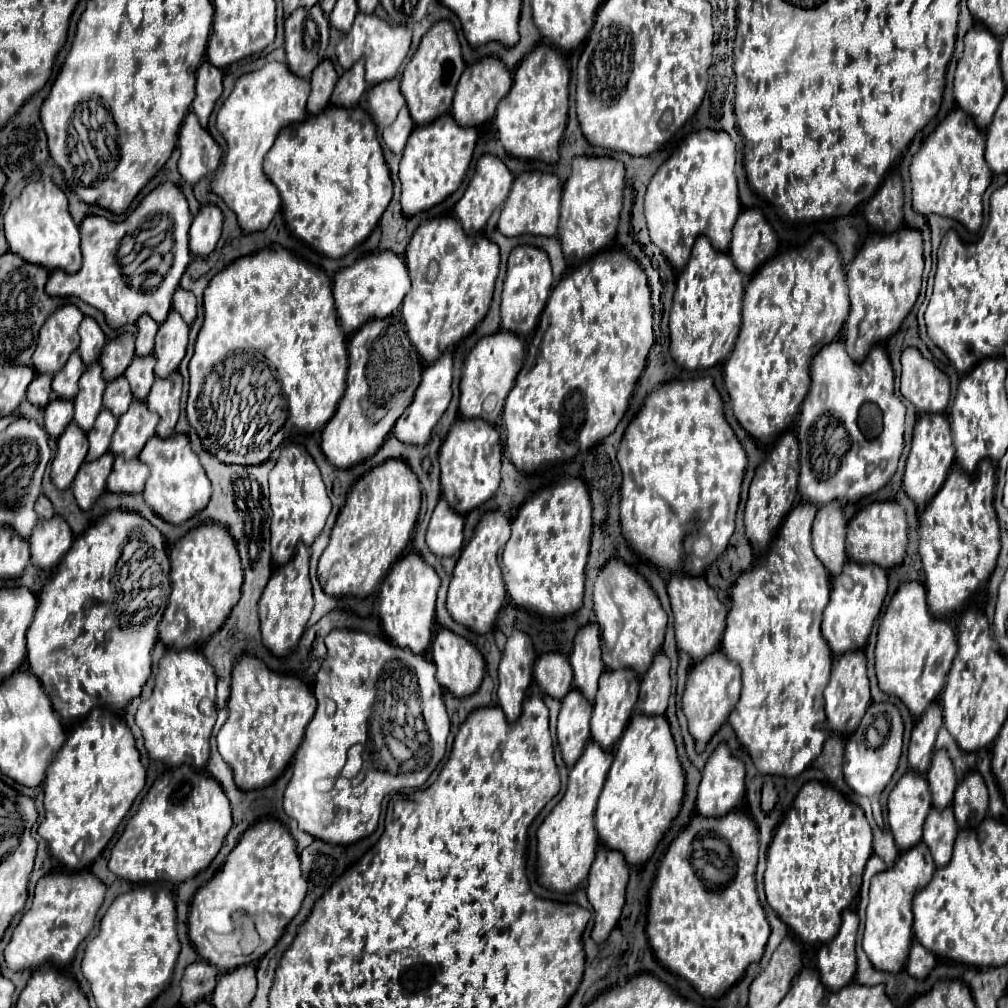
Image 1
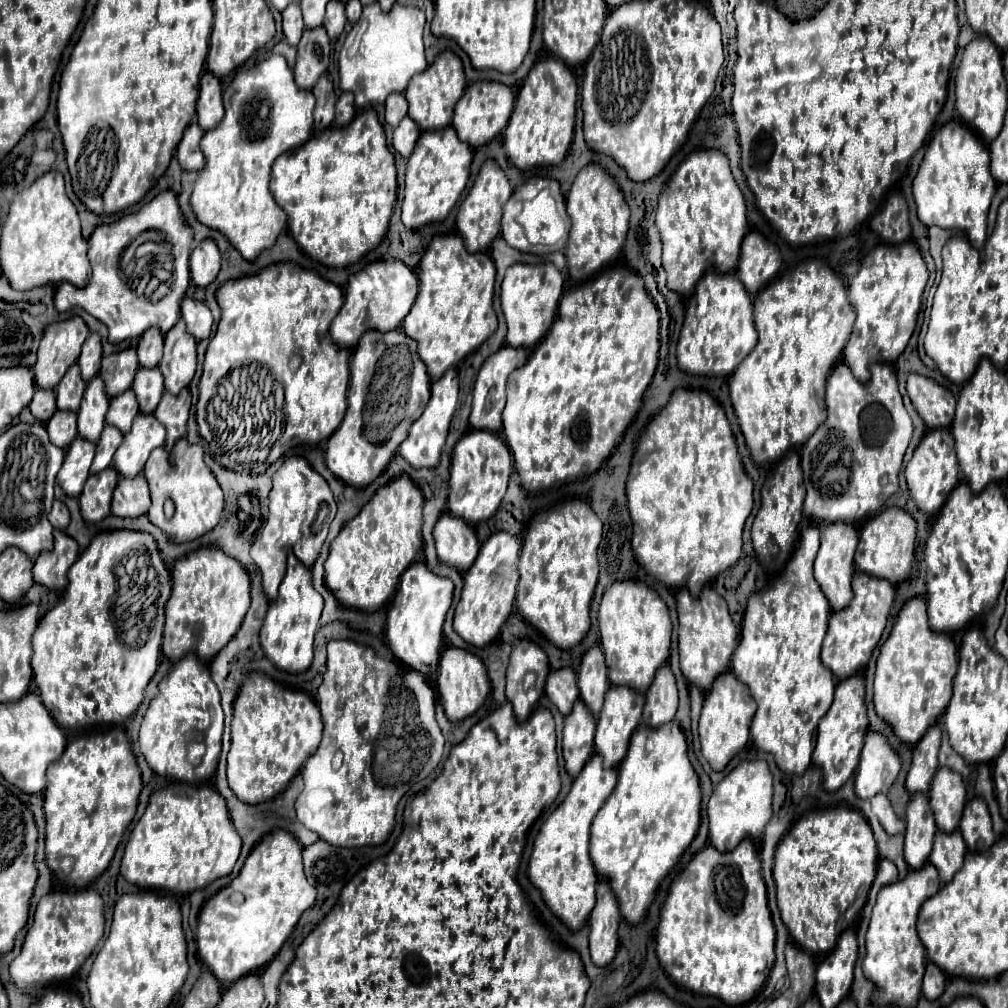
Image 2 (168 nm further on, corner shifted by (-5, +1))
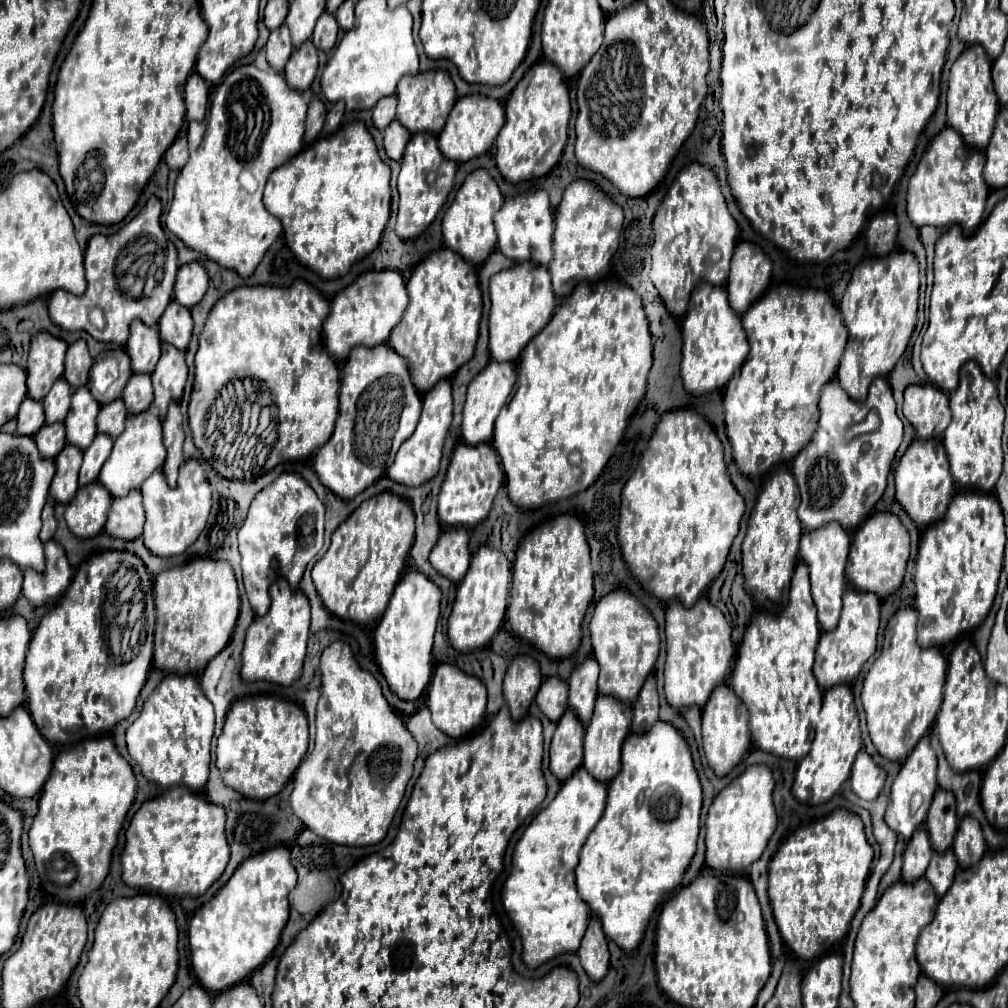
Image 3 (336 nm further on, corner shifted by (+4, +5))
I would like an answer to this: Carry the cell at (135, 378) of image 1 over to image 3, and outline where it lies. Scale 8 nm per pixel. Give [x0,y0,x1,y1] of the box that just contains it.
[122,373,152,415]

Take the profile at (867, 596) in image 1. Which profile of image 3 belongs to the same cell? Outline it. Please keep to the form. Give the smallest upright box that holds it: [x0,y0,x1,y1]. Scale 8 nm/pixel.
[814,585,880,689]

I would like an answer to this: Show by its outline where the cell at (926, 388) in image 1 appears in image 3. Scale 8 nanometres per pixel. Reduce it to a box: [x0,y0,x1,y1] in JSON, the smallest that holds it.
[902,385,950,439]

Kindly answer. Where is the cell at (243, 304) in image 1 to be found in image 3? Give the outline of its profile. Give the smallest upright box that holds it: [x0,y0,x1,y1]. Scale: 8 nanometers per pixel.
[188,279,340,479]

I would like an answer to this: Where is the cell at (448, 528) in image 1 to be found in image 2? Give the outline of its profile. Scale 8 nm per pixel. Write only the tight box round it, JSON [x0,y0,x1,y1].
[435,513,479,573]

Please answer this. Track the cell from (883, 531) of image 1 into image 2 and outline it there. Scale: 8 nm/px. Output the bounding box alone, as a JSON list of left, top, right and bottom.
[855,507,915,585]

